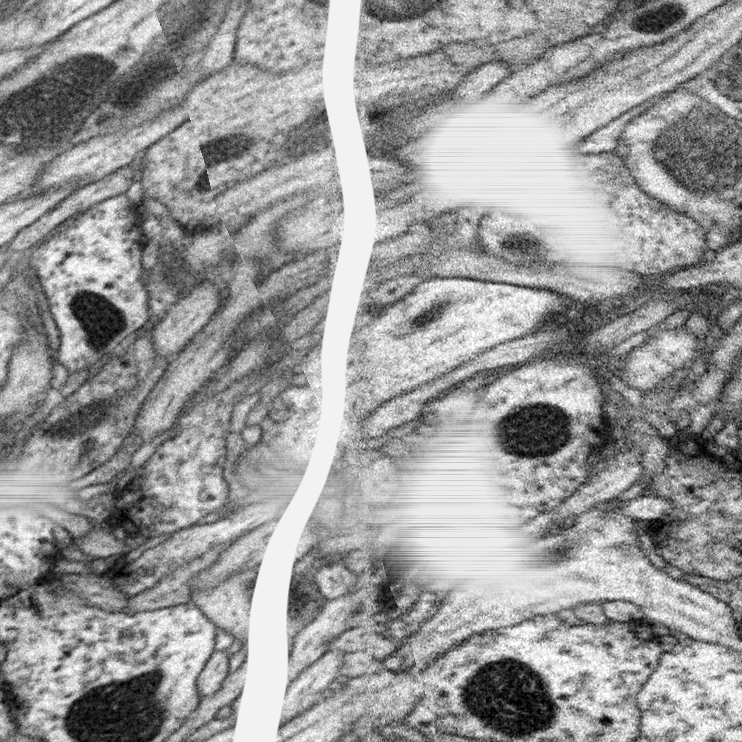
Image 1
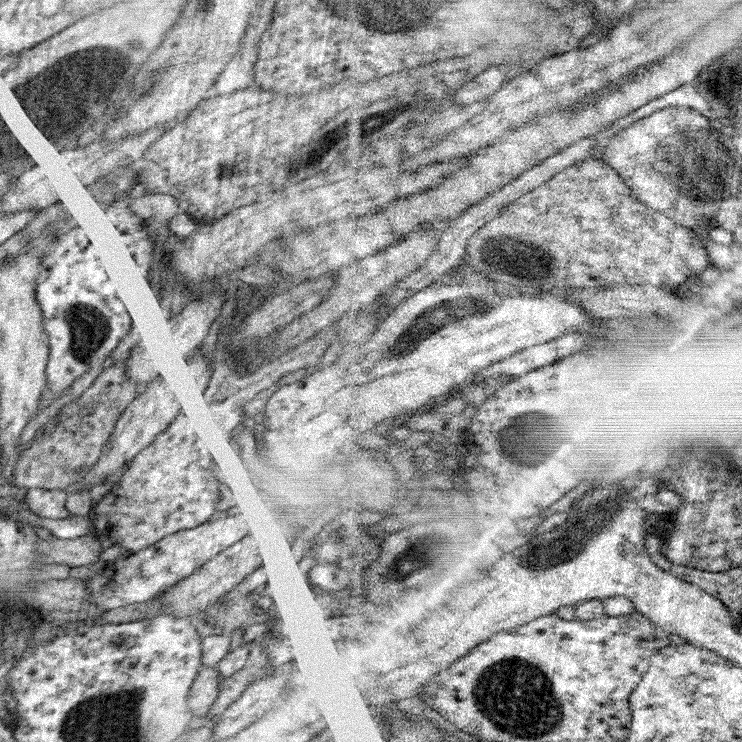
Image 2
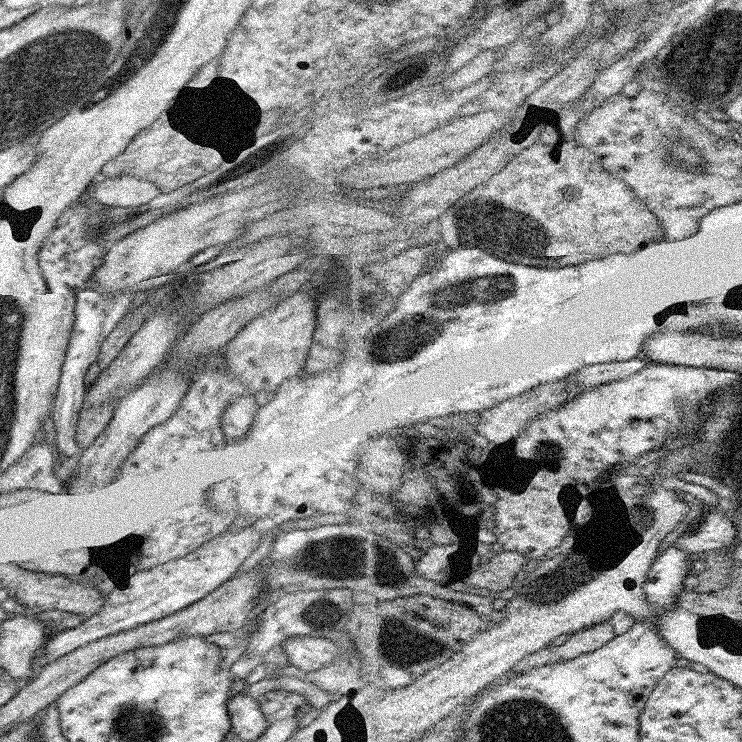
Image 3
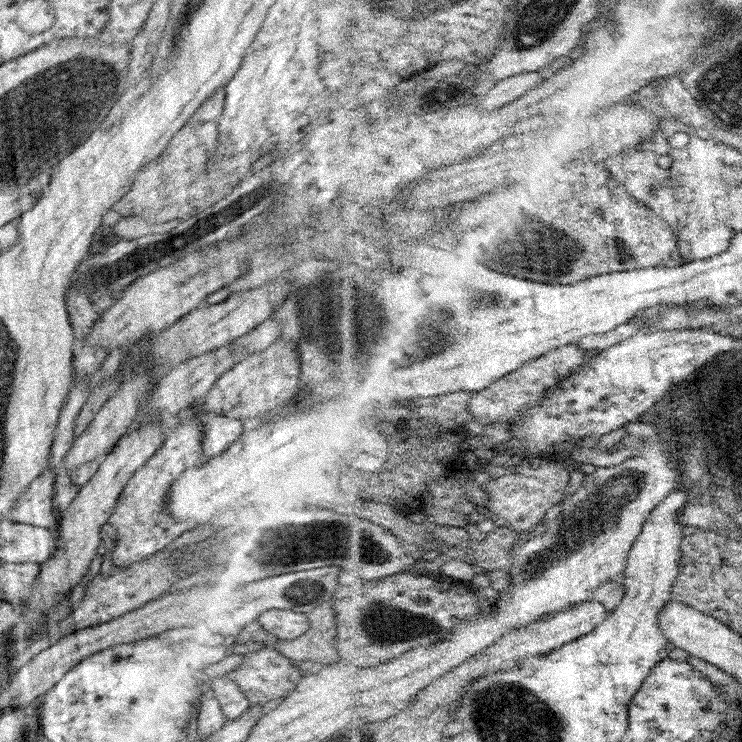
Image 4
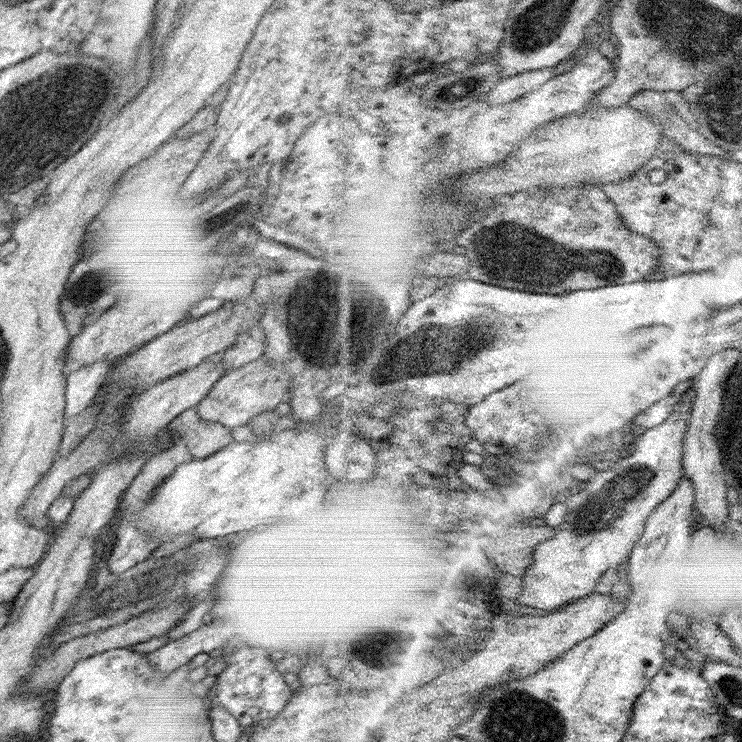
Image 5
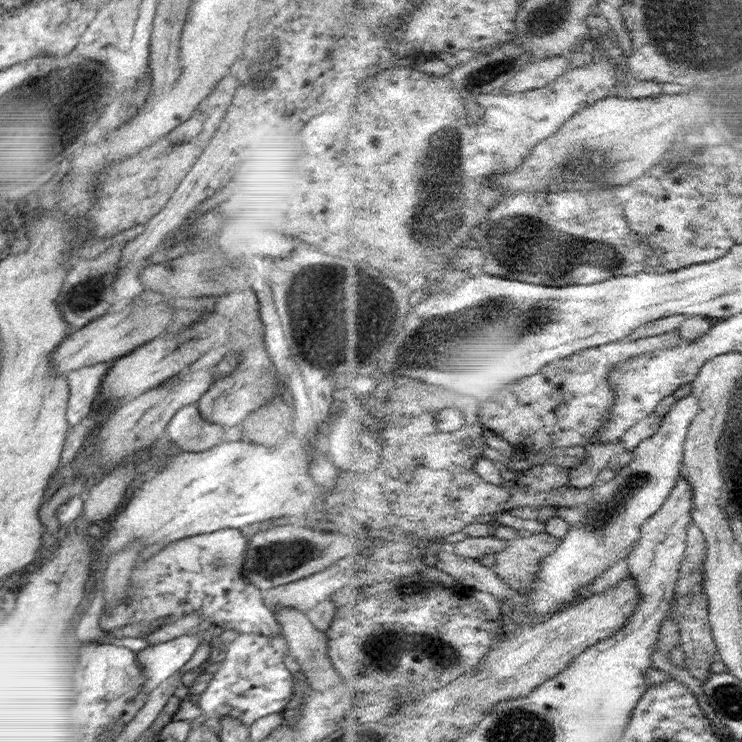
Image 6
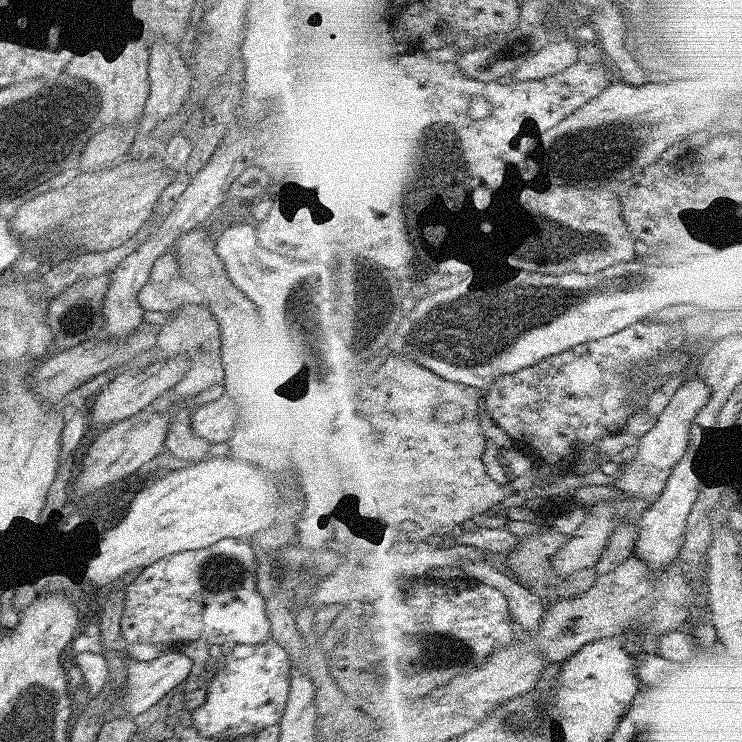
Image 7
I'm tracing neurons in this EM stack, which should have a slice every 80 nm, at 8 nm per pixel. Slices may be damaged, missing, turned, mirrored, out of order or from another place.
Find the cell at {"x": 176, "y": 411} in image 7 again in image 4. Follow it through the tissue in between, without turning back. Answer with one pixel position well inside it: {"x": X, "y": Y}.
{"x": 221, "y": 432}

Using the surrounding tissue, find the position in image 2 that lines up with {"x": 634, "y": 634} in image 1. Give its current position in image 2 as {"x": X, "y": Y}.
{"x": 628, "y": 631}

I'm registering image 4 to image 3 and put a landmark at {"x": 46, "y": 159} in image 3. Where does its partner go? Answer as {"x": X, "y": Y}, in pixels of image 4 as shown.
{"x": 65, "y": 188}

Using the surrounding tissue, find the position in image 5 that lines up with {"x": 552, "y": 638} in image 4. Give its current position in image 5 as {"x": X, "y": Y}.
{"x": 554, "y": 636}

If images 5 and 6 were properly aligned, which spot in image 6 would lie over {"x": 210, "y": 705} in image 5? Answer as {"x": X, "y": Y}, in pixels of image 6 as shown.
{"x": 216, "y": 697}

